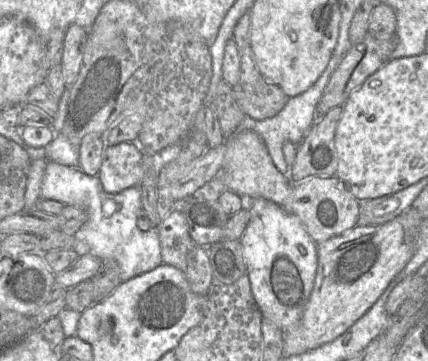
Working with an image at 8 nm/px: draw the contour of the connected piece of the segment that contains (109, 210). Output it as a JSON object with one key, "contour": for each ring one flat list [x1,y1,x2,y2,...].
{"contour":[[48,161,40,195,43,199,52,199,65,205,79,206,87,210,87,221,74,234,73,250,79,256,91,253,104,265,115,265,120,271,122,282,161,265,163,261,157,228,140,230,136,224,136,215,139,211,135,209,137,203,129,197,128,202,123,202,123,199,116,199,111,193,104,195,101,185,97,175,88,175,79,167]]}

